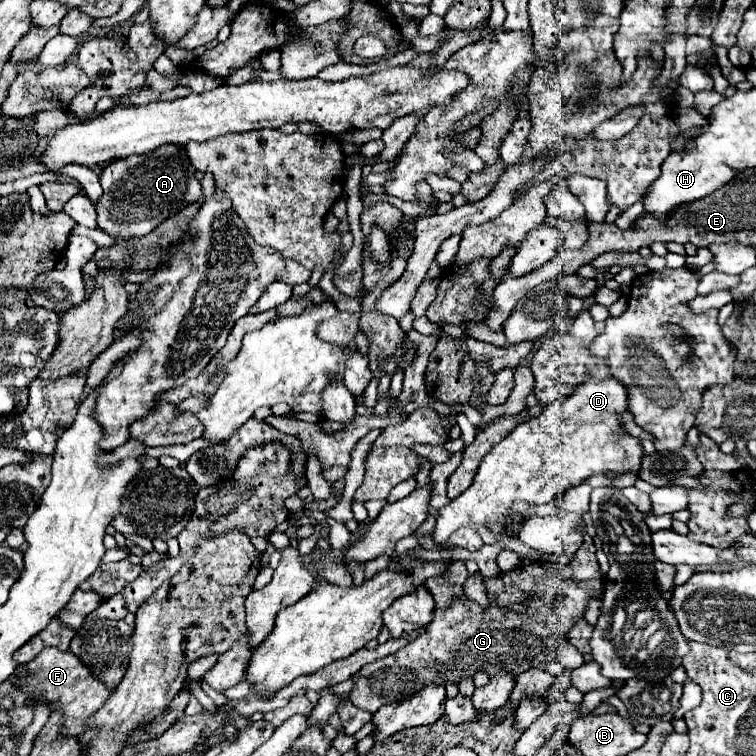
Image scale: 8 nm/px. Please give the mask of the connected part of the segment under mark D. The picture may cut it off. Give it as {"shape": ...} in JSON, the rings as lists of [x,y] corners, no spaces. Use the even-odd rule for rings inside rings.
{"shape":[[[587,374],[585,382],[577,384],[569,396],[547,404],[539,416],[519,424],[503,442],[491,448],[471,488],[439,510],[433,540],[443,544],[457,528],[487,522],[505,522],[517,532],[519,516],[511,510],[513,500],[545,504],[561,498],[567,488],[577,486],[591,474],[607,470],[619,474],[639,472],[643,458],[641,438],[631,436],[619,420],[629,410],[627,402],[629,392],[615,376],[597,380]]]}

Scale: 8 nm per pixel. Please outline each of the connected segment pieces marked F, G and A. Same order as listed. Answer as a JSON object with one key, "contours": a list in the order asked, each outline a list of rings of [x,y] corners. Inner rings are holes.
{"contours":[[[[45,648],[35,660],[25,666],[29,666],[31,676],[21,682],[21,688],[29,692],[29,696],[49,700],[53,710],[61,708],[65,714],[65,736],[81,734],[87,728],[87,720],[105,704],[111,694],[109,686],[105,686],[105,682],[97,682],[93,672],[77,656],[71,656],[71,652],[61,652],[59,648]]],[[[463,560],[451,562],[443,576],[429,578],[425,582],[425,588],[435,598],[433,622],[413,642],[391,656],[363,666],[353,676],[355,686],[349,700],[357,708],[375,714],[381,706],[409,698],[429,684],[447,686],[465,678],[473,680],[479,670],[487,672],[487,676],[495,676],[497,672],[511,672],[511,676],[519,676],[531,668],[545,670],[545,666],[553,660],[549,654],[549,642],[551,646],[555,642],[555,650],[559,650],[575,622],[585,616],[589,602],[601,598],[605,588],[601,572],[593,570],[593,566],[591,578],[579,578],[567,566],[525,560],[511,572],[485,578],[487,596],[489,600],[495,598],[497,602],[489,602],[487,608],[481,608],[477,602],[465,596],[465,582],[467,568]],[[515,602],[523,604],[527,612],[519,614],[511,610],[509,606]],[[395,690],[399,690],[399,696],[393,696]]],[[[165,144],[145,156],[113,160],[105,166],[99,178],[103,186],[103,196],[97,206],[99,228],[123,240],[145,236],[165,218],[203,198],[201,184],[195,180],[195,168],[191,166],[185,150],[177,150],[173,144]]]]}

